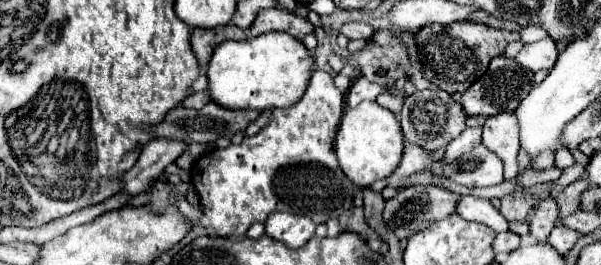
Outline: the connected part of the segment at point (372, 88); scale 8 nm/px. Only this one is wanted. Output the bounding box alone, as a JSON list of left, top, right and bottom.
[346,76,384,106]

